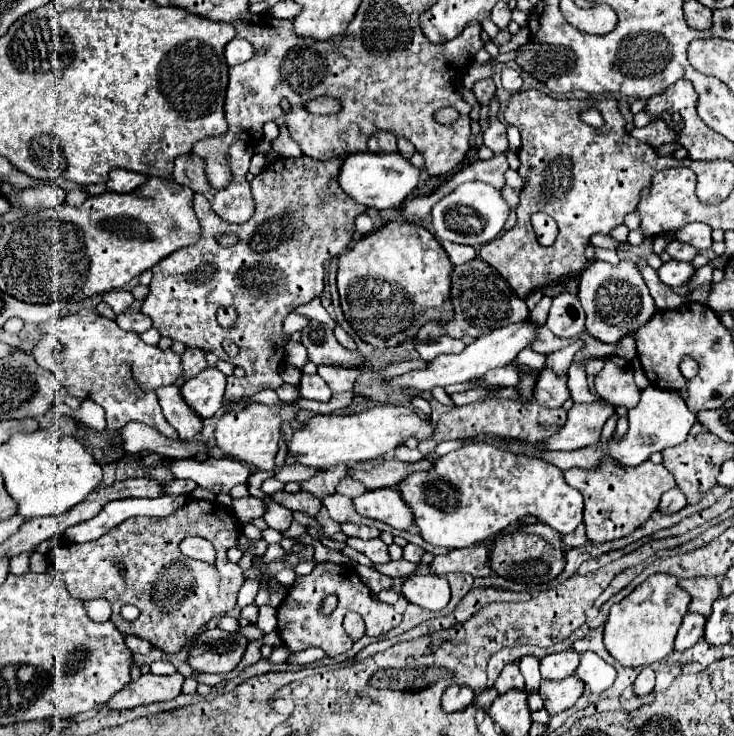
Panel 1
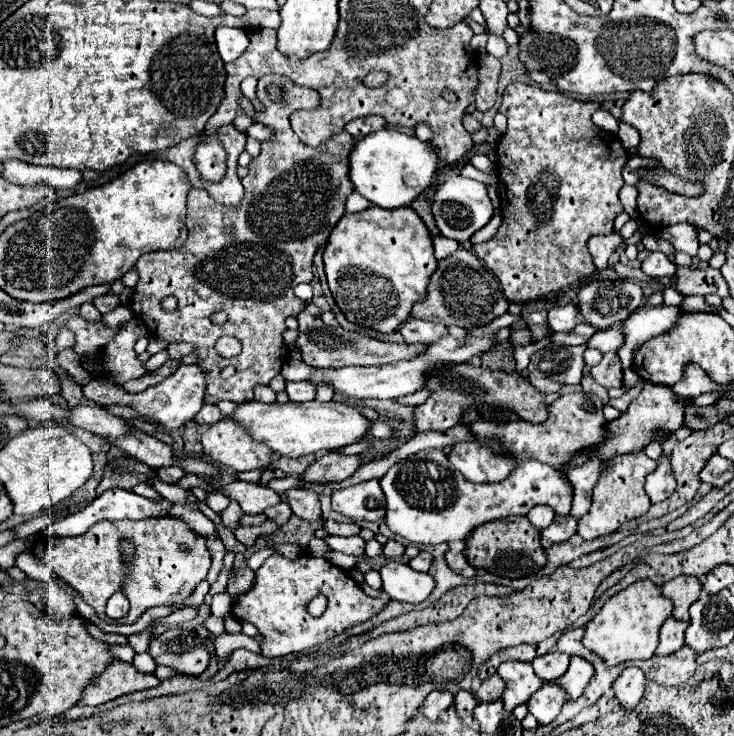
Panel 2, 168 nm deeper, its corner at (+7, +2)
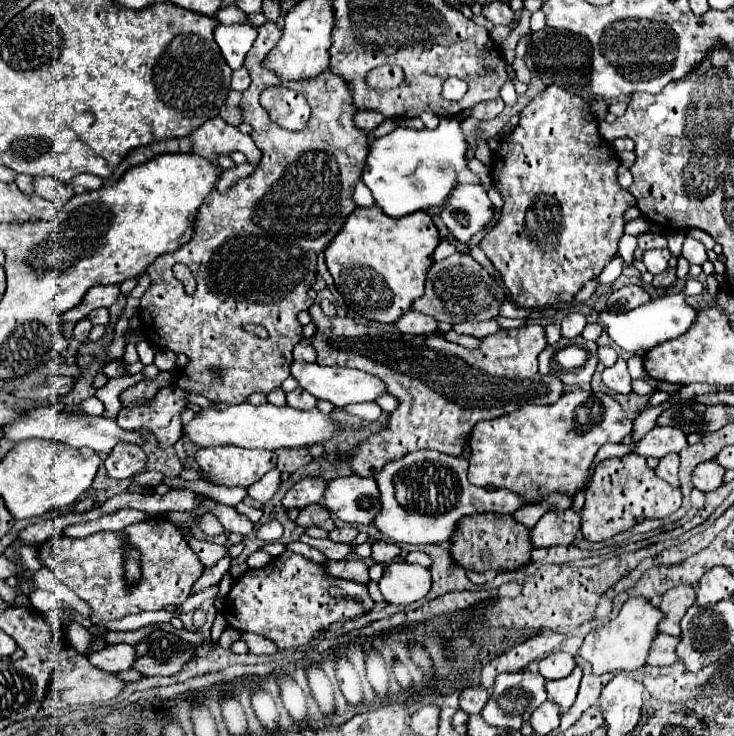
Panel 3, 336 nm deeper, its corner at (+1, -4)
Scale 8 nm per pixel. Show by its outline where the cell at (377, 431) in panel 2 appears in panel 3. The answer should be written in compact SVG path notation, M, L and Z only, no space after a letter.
M360 403L360 405L346 405L344 411L364 419L364 421L376 421L382 415L382 409L376 403Z

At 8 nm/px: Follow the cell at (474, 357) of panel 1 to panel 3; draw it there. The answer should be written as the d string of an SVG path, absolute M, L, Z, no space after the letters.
M292 363L292 377L300 383L302 389L312 393L316 399L326 399L334 403L336 407L344 407L350 403L370 403L376 401L380 395L388 393L386 383L380 383L378 377L358 371L358 369L348 369L348 367L322 367L318 363Z

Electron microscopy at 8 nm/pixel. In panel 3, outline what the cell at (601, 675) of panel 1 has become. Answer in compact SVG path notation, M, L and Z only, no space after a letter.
M574 667L574 671L560 681L546 681L546 691L548 691L548 699L556 701L560 705L560 711L566 713L576 695L578 695L578 687L580 687L580 679L582 679L582 669Z

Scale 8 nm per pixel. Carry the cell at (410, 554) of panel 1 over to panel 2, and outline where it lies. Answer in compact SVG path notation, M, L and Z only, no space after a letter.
M386 541L386 543L382 545L382 555L384 555L384 557L394 559L394 557L400 557L402 553L404 553L404 545L398 543L398 541Z

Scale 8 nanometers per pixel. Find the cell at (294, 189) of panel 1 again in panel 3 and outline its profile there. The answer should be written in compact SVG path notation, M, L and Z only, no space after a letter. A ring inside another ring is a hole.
M270 21L258 27L257 31L258 36L244 61L244 67L252 77L252 85L242 93L240 107L244 109L244 123L252 125L254 129L252 139L262 151L262 161L250 177L238 179L224 195L212 189L194 219L194 237L178 251L158 257L146 269L150 287L140 299L138 315L140 333L146 341L188 357L188 365L182 369L184 379L178 379L176 385L190 393L198 393L212 403L226 405L244 403L252 393L266 395L280 387L290 375L292 349L300 341L302 333L296 315L300 311L308 311L308 307L314 303L308 297L308 289L316 281L316 255L328 247L328 243L346 223L348 215L356 209L352 193L360 181L368 155L368 135L362 135L352 121L356 113L352 93L346 81L330 71L314 79L288 83L288 87L300 91L312 107L312 117L304 131L282 131L280 125L266 117L266 111L260 105L260 93L270 85L286 85L286 81L278 79L274 71L266 71L266 67L262 67L262 59L278 45L282 33L276 23ZM176 263L184 263L192 271L196 279L194 295L188 295L184 285L172 275L172 267ZM252 323L266 327L270 335L260 339L248 333L246 325Z

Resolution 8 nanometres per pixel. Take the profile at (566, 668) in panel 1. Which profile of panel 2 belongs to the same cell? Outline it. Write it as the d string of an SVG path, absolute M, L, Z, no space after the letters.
M550 651L542 657L536 657L532 661L532 667L540 677L546 677L546 681L556 681L558 677L566 673L568 661L570 661L570 655L560 653L560 651Z

